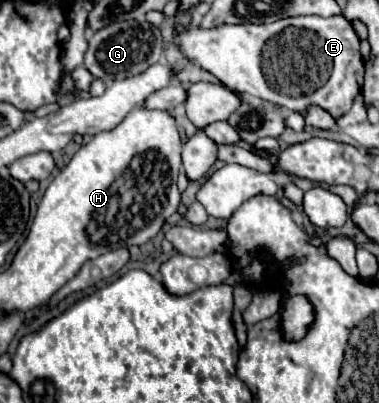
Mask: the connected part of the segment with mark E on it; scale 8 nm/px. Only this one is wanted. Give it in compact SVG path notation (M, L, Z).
M293 16L271 24L235 24L217 28L193 28L177 34L177 44L189 60L195 60L217 76L227 88L235 92L245 92L255 98L279 104L287 110L307 114L309 106L319 106L327 110L333 118L341 118L349 112L355 98L363 90L363 56L359 52L359 38L345 16Z

